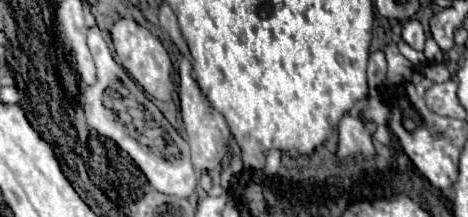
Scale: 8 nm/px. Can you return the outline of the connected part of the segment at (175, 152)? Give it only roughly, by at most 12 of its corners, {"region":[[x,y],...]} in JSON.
{"region":[[98,26],[88,124],[162,194],[188,198],[190,148],[112,58]]}

